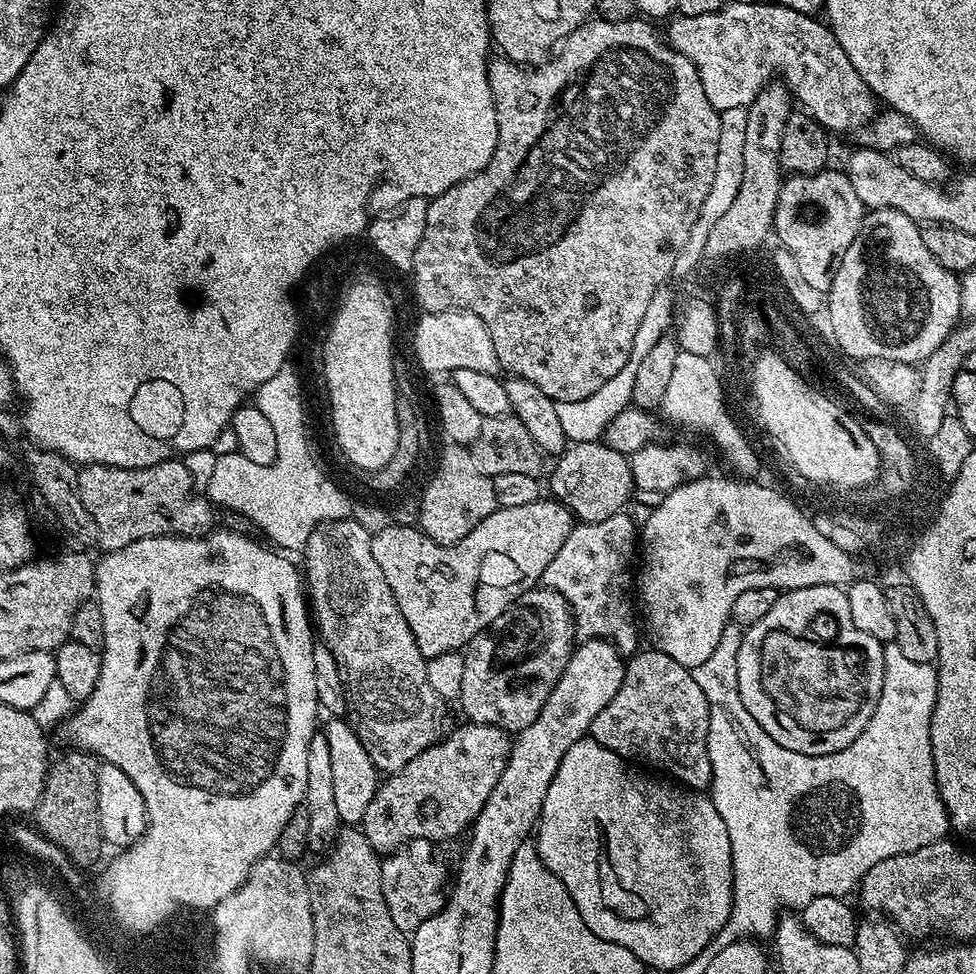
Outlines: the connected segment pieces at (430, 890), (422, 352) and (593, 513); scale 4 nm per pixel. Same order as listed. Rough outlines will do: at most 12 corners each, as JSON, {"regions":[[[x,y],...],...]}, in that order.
{"regions":[[[431,840],[380,862],[382,898],[409,934],[446,899]],[[424,312],[412,336],[424,372],[501,371],[469,312]],[[569,443],[551,495],[577,521],[603,522],[634,493],[629,457]]]}

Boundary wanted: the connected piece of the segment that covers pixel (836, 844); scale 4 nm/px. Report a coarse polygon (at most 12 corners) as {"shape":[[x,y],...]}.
{"shape":[[744,633],[692,669],[732,913],[716,948],[950,832],[932,664],[884,644],[840,752],[742,706]]}

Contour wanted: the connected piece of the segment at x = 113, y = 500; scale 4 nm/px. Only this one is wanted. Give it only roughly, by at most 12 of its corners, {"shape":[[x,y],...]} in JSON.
{"shape":[[180,460],[86,464],[76,493],[101,553],[213,531]]}

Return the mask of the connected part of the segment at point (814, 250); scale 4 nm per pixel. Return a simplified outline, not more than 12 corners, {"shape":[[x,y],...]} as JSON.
{"shape":[[847,171],[789,175],[774,236],[827,294],[866,209]]}

